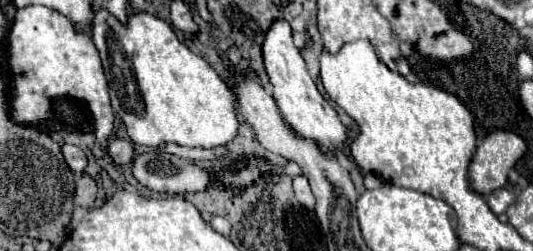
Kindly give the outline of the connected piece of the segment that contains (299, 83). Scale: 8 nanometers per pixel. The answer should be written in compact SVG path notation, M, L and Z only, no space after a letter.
M276 20L270 26L270 32L266 34L262 52L264 52L266 72L268 72L270 82L274 86L274 100L280 108L284 122L294 130L296 136L314 140L324 154L340 152L348 140L348 128L338 120L336 110L322 98L314 80L306 72L304 58L292 42L292 30L286 24L286 20Z

